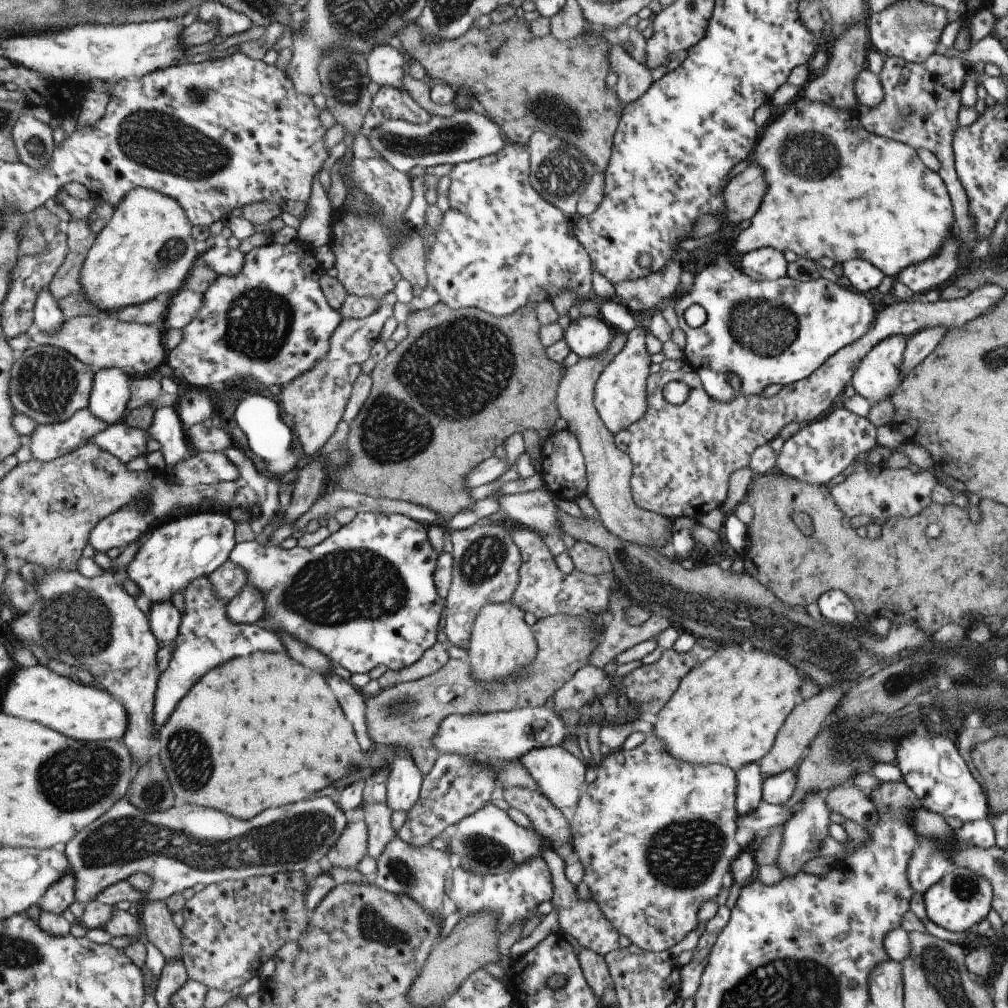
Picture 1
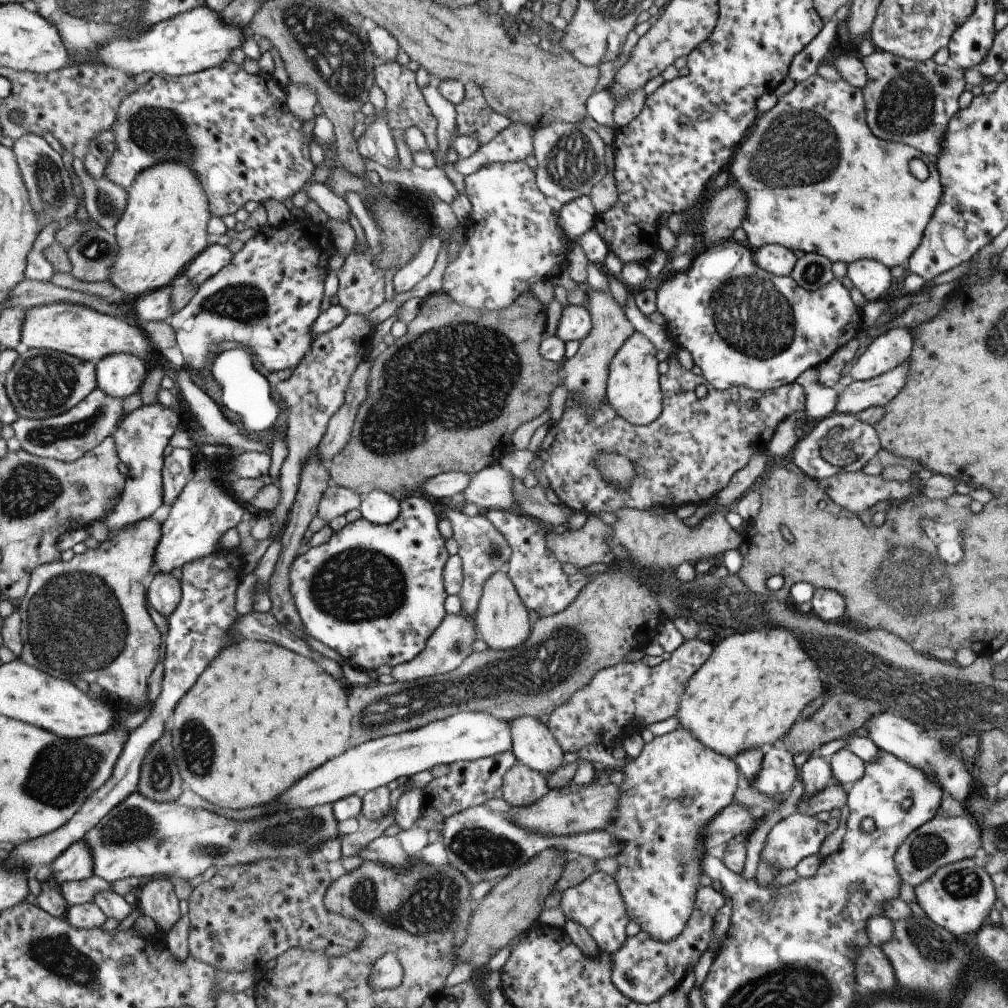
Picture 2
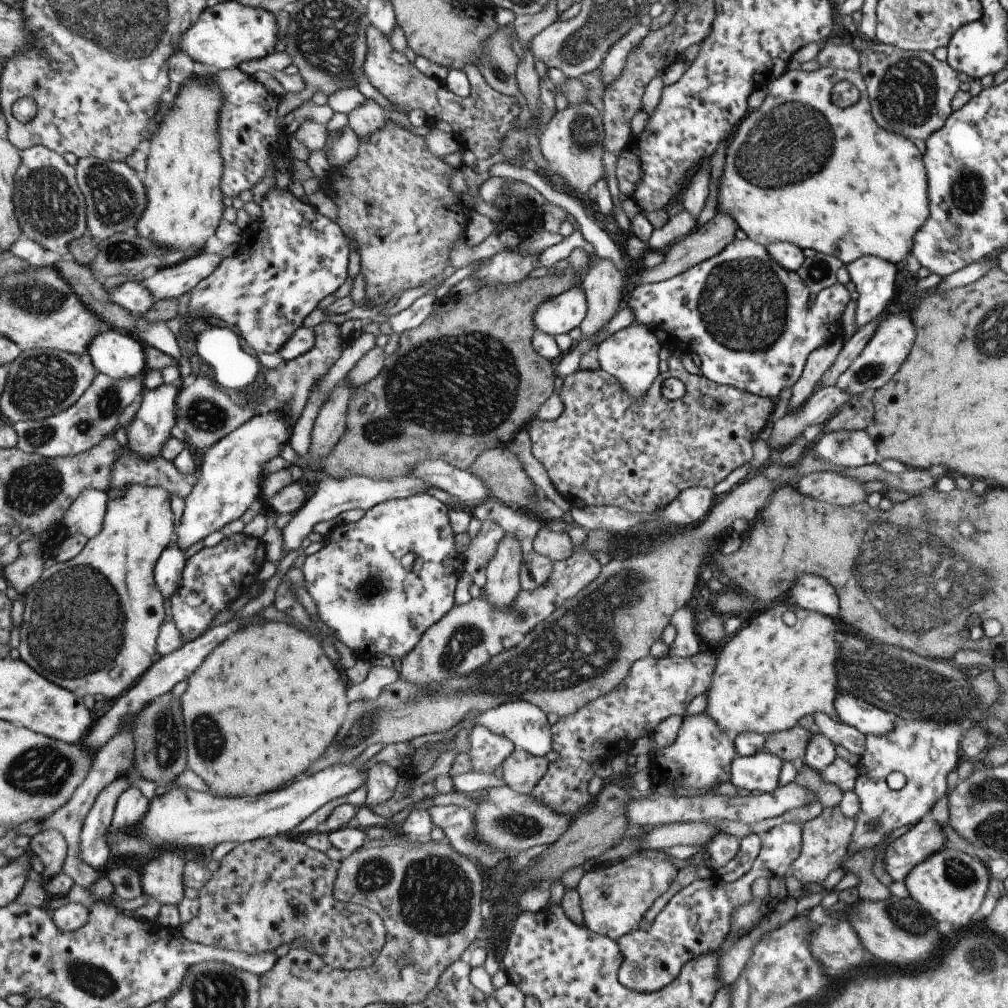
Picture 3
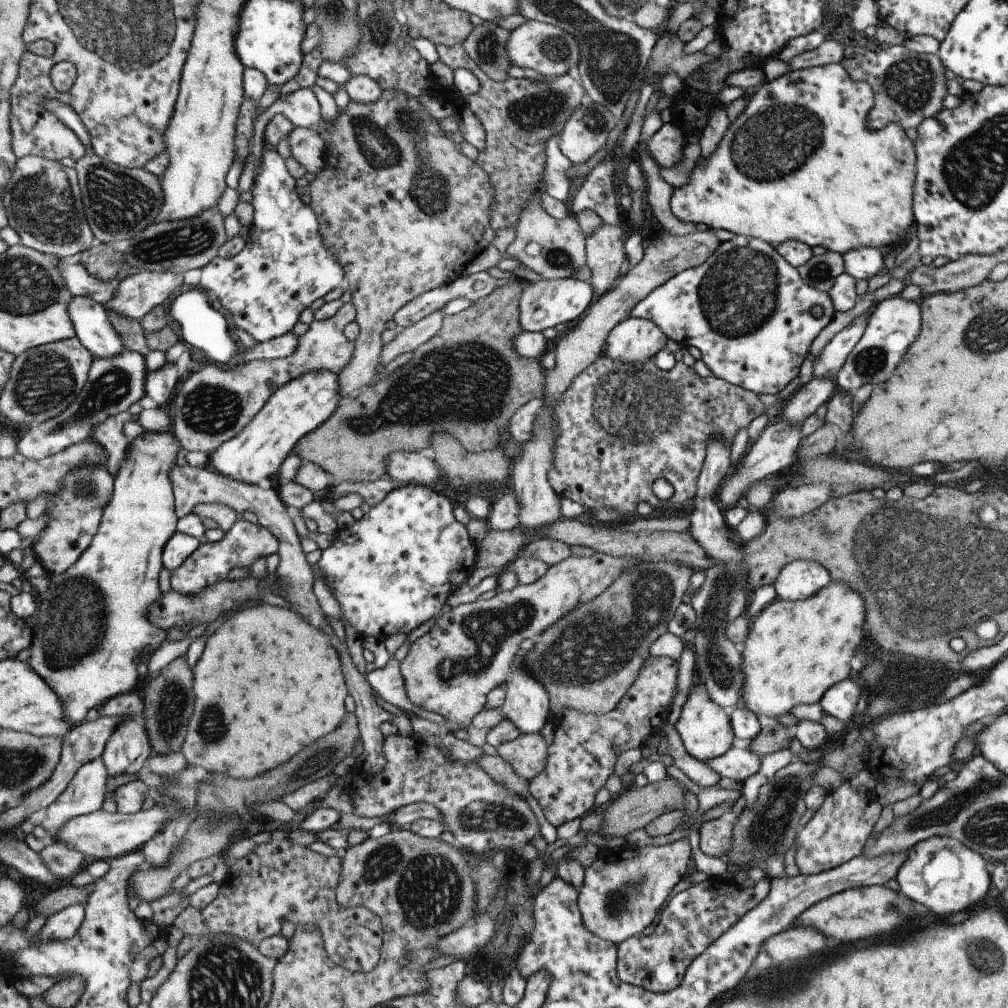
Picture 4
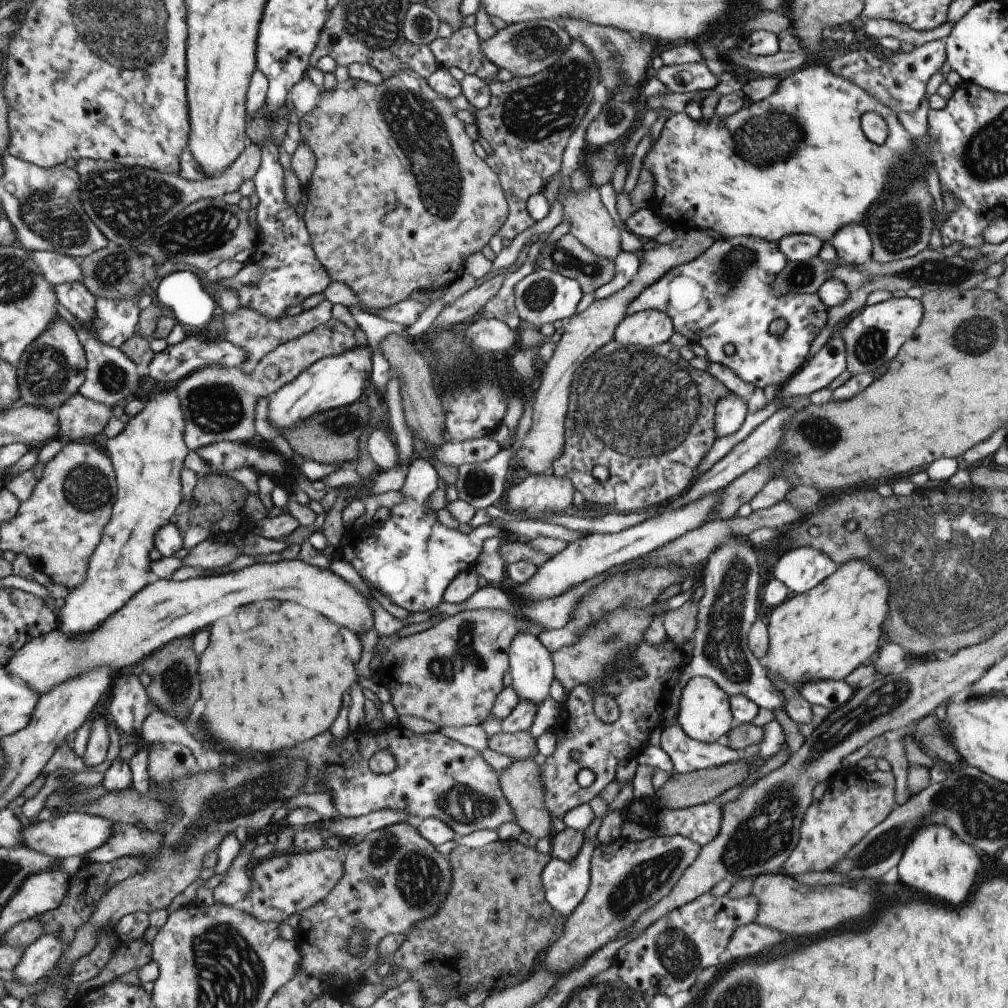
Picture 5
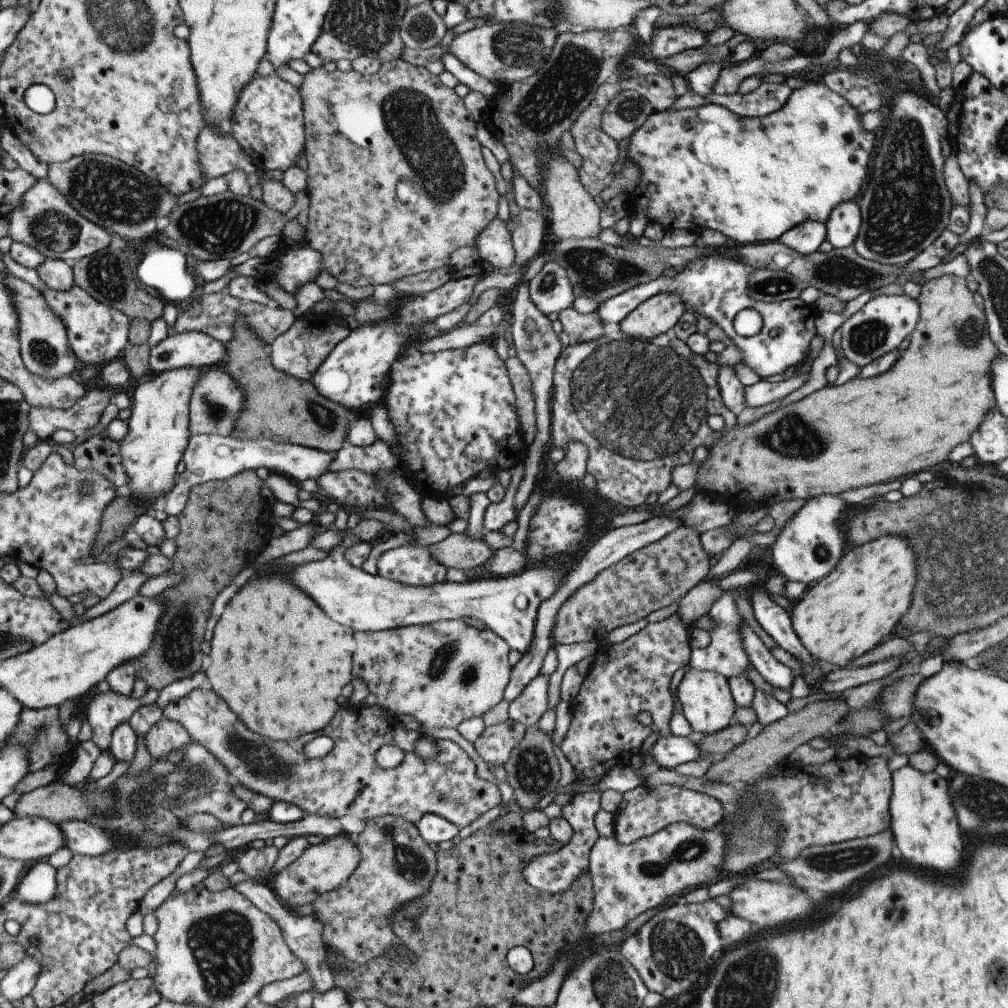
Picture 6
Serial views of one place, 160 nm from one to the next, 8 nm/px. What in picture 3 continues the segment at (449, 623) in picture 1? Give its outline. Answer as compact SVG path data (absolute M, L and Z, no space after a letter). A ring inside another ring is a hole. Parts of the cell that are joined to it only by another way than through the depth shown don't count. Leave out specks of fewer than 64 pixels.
M483 521L479 532L463 552L463 570L471 575L473 584L481 588L486 581L485 563L493 556L504 530L493 521Z

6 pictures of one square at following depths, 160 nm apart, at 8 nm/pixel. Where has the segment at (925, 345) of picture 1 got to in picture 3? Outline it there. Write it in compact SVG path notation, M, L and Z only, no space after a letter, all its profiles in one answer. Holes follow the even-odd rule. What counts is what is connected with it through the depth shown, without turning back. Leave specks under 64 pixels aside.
M818 386L811 396L798 408L772 424L772 429L767 438L766 447L774 456L779 454L792 444L793 440L811 424L824 424L825 421L851 397L859 395L849 395L837 387Z

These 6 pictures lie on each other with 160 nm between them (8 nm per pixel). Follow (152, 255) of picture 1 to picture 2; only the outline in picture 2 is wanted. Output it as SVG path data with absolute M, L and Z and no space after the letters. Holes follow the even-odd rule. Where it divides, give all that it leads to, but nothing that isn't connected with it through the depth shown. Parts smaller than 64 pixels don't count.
M167 161L146 168L134 180L129 189L129 204L126 213L115 228L120 244L120 253L112 268L111 279L126 297L137 297L171 285L179 275L185 273L193 262L210 244L211 235L207 224L211 220L210 200L198 172L187 163Z

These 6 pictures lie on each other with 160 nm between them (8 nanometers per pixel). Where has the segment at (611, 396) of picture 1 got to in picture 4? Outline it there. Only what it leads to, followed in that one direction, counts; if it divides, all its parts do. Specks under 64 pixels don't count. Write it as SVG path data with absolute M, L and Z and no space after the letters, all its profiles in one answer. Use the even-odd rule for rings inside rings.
M628 316L611 328L602 354L611 360L636 363L653 357L659 349L664 348L667 339L653 322Z

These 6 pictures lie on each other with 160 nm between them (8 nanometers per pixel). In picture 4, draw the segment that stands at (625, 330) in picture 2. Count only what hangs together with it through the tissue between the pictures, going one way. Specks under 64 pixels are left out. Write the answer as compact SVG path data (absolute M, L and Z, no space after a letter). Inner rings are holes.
M602 222L584 236L585 264L595 296L606 293L617 282L617 271L625 262L623 233L619 223L608 225Z

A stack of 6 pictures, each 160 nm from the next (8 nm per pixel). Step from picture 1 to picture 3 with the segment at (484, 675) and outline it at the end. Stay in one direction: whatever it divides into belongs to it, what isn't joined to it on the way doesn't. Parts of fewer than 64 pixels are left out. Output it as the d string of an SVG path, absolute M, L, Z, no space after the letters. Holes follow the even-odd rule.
M513 535L503 536L484 568L486 581L481 587L481 597L498 607L511 604L522 589L519 580L521 557L519 541Z

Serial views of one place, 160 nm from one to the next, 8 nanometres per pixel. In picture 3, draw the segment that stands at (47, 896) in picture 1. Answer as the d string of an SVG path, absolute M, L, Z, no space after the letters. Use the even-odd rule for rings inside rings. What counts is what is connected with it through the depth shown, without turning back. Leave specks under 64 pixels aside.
M127 775L108 784L99 793L84 822L81 856L101 874L111 864L112 858L106 832L112 828L119 797L131 786L132 782Z

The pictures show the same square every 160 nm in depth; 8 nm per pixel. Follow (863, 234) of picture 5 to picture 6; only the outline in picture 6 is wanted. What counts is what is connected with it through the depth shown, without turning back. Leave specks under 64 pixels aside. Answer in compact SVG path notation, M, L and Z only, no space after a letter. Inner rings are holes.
M848 200L832 206L825 221L826 240L833 249L851 246L860 227L860 210L855 200Z

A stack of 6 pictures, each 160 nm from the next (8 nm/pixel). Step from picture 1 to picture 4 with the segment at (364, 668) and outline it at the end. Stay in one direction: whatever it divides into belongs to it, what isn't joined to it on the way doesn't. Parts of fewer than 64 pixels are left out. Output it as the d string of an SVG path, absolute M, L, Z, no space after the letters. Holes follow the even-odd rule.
M398 484L387 494L387 498L383 502L371 508L355 524L352 524L350 527L343 527L336 532L333 544L324 550L317 566L327 576L332 589L331 594L339 603L343 616L359 632L359 636L362 637L363 634L373 635L383 642L387 636L396 632L403 632L407 635L414 628L429 620L429 618L433 618L435 614L439 614L439 610L441 610L443 602L447 600L447 596L469 578L471 572L475 569L476 546L471 543L465 525L455 520L451 510L451 498L447 498L447 494L438 494L435 490L420 484Z

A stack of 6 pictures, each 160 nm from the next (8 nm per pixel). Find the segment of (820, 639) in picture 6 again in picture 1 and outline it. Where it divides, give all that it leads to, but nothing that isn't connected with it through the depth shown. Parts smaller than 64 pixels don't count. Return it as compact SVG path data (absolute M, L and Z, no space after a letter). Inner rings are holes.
M739 643L719 647L678 682L671 698L652 718L652 733L663 742L666 751L681 762L717 763L736 772L745 763L758 762L771 748L783 721L799 700L799 686L803 679L795 666L774 652L755 648L744 652Z

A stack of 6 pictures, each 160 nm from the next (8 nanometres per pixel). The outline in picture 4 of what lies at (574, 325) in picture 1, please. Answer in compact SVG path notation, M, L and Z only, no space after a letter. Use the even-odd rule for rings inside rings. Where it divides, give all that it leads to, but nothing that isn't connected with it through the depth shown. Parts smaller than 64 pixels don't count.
M541 277L537 282L526 282L522 285L518 298L518 321L521 328L526 331L540 332L563 322L570 325L582 316L584 310L595 298L593 288L589 283L573 277L562 279Z

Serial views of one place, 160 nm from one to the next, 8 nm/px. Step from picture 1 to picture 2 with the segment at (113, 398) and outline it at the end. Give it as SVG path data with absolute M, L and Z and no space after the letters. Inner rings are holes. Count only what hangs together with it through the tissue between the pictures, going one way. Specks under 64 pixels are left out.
M111 353L96 366L98 386L108 395L123 400L139 392L149 369L147 360L131 353Z

